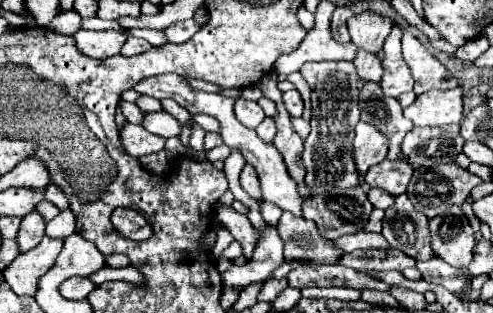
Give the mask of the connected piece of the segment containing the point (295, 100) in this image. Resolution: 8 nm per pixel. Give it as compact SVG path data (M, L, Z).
M296 89L286 91L282 95L282 99L284 99L284 105L286 105L286 109L288 109L288 113L292 117L300 117L302 115L302 97L300 97L300 93Z

